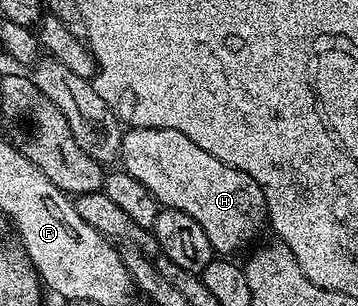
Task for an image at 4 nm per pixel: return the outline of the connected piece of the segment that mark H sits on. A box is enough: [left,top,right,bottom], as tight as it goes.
[118,128,265,256]

